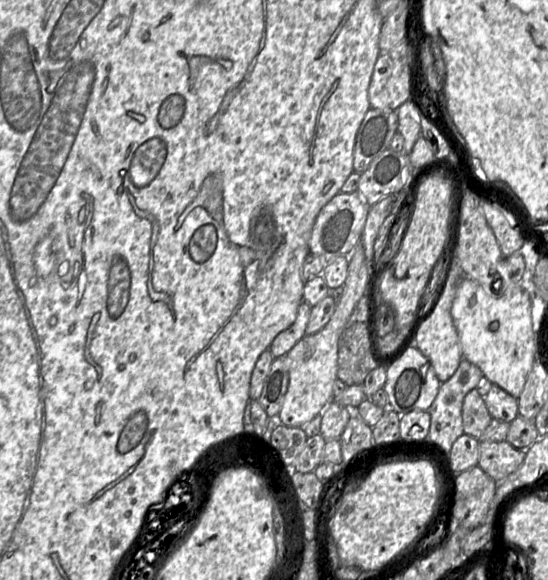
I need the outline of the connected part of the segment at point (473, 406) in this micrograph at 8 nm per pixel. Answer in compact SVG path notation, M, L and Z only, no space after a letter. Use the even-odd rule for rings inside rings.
M472 389L465 396L462 405L463 431L476 439L480 438L492 421L483 397L477 389Z

